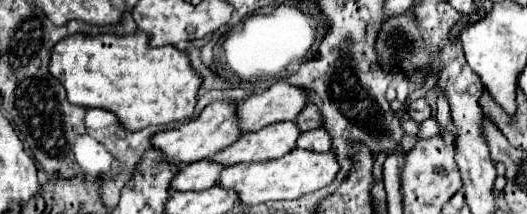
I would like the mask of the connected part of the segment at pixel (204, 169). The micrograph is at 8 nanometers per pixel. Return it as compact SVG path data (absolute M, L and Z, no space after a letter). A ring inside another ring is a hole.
M199 160L187 164L173 176L169 190L177 190L177 192L207 190L217 184L221 170L223 170L221 164L211 164L211 160Z

